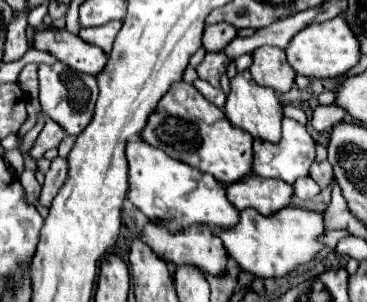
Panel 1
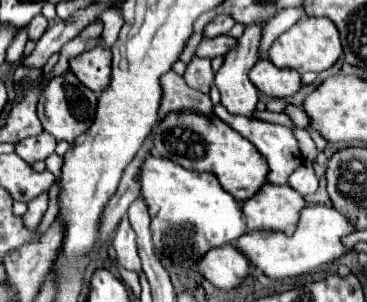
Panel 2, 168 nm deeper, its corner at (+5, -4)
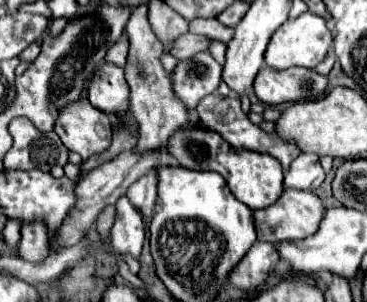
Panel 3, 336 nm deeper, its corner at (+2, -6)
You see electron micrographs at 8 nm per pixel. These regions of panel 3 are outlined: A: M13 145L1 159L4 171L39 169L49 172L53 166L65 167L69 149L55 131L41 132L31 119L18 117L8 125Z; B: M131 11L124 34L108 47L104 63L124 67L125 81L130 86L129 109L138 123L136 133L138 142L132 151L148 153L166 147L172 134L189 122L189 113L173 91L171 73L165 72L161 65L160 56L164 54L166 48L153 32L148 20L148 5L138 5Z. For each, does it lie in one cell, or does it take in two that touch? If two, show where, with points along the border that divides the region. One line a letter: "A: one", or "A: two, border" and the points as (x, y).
A: one
B: two, border (125, 32), (128, 48), (124, 66)

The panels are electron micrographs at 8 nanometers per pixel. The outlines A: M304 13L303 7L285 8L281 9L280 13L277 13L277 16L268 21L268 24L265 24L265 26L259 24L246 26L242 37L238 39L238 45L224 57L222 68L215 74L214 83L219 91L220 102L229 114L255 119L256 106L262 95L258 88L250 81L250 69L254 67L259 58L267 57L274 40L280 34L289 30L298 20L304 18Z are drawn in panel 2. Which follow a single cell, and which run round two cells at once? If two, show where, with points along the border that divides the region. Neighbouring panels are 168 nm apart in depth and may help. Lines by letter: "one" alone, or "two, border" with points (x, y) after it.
A: two, border (263, 26), (258, 42), (259, 57)

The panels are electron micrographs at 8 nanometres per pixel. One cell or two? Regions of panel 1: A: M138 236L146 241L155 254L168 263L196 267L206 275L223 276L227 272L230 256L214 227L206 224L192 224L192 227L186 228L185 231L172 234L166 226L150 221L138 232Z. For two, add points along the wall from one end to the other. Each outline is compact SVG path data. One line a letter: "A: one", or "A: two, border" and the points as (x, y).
A: one

